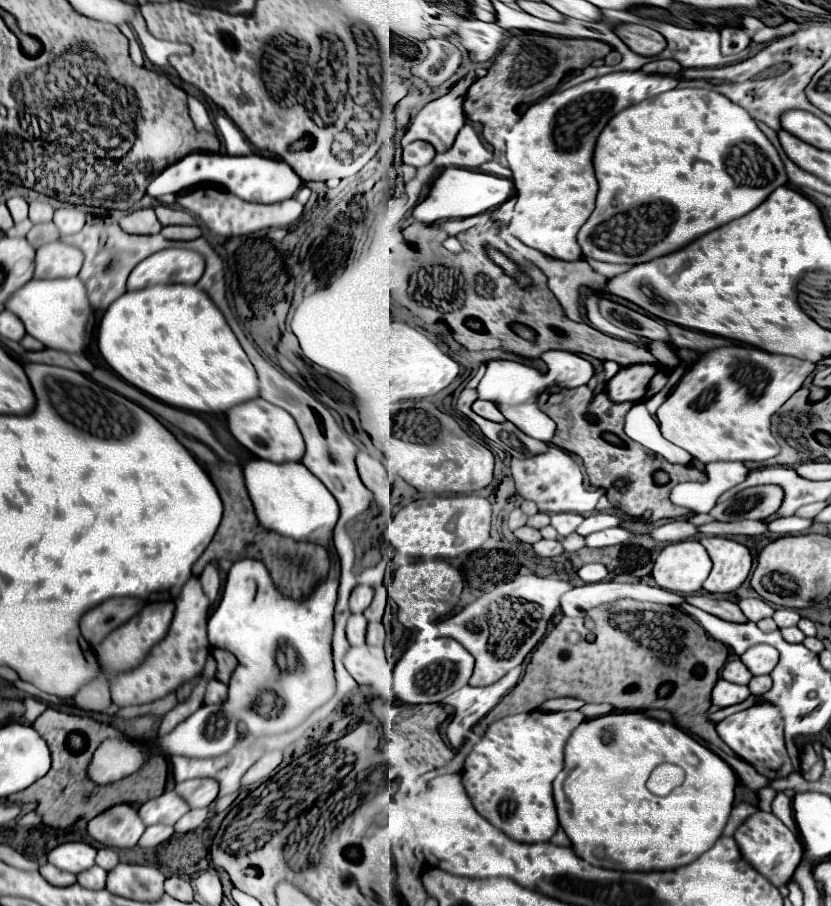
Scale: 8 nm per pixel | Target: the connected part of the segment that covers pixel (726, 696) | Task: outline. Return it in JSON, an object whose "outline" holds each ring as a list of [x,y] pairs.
{"outline":[[[719,679],[717,685],[713,687],[713,705],[717,705],[717,707],[737,705],[737,703],[745,701],[749,695],[751,695],[749,687],[727,683],[725,679]]]}

